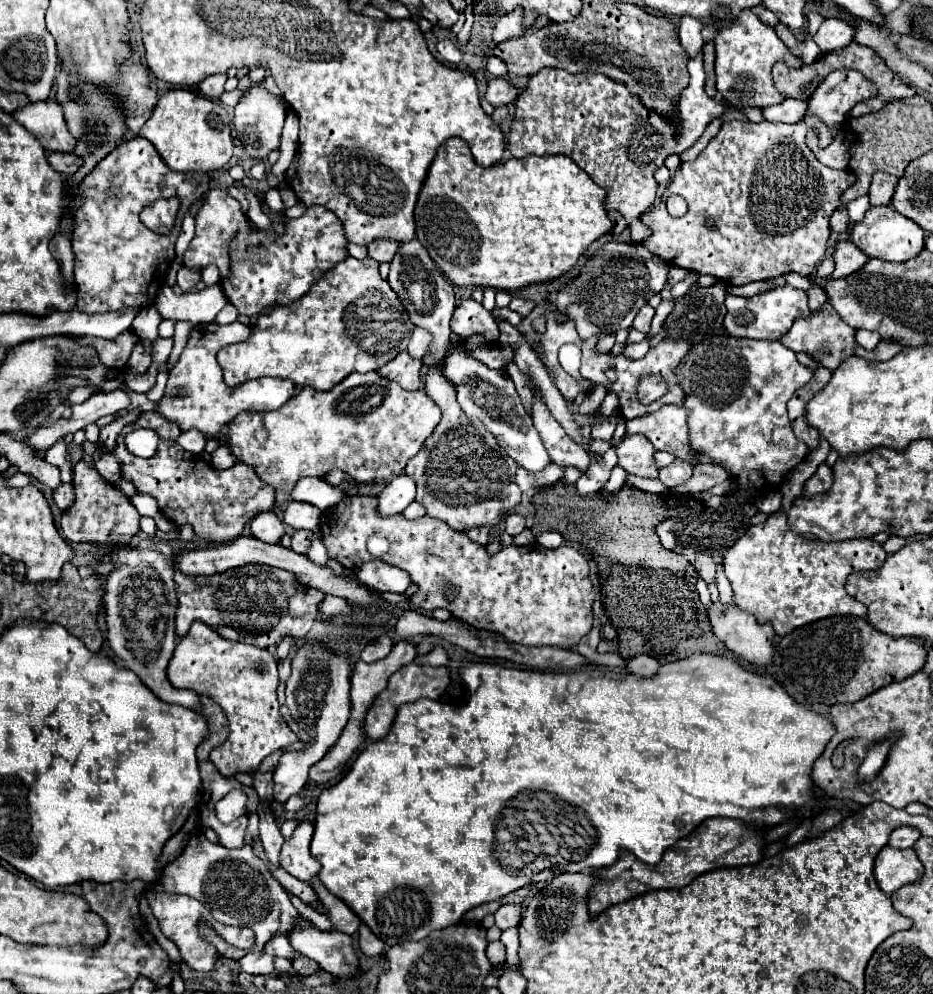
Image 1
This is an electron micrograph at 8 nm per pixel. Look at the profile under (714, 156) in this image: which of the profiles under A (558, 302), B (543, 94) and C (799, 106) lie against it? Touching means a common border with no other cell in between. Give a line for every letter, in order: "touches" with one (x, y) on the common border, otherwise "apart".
A: touches (656, 255)
B: touches (650, 208)
C: touches (785, 122)

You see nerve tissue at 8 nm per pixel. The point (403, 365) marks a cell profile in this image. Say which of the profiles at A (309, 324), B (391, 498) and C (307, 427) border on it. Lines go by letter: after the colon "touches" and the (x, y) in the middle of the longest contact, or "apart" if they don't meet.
A: touches (391, 359)
B: apart
C: touches (397, 382)

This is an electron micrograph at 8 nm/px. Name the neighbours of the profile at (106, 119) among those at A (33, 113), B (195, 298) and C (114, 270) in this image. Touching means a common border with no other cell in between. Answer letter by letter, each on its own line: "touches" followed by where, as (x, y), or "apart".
A: touches (66, 122)
B: apart
C: touches (99, 161)

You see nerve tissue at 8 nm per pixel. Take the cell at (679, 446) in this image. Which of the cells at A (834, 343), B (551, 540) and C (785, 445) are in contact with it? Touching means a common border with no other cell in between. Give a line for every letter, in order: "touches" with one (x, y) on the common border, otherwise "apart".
A: apart
B: apart
C: touches (688, 430)

